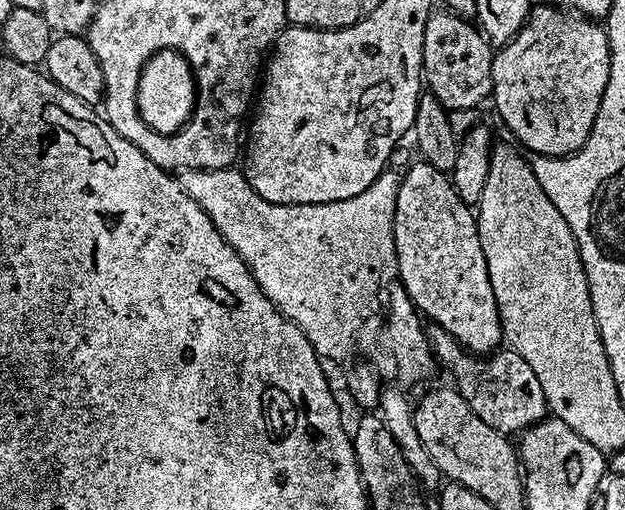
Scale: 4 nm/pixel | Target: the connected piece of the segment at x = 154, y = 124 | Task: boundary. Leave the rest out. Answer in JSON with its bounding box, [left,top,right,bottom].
[135,50,197,135]

